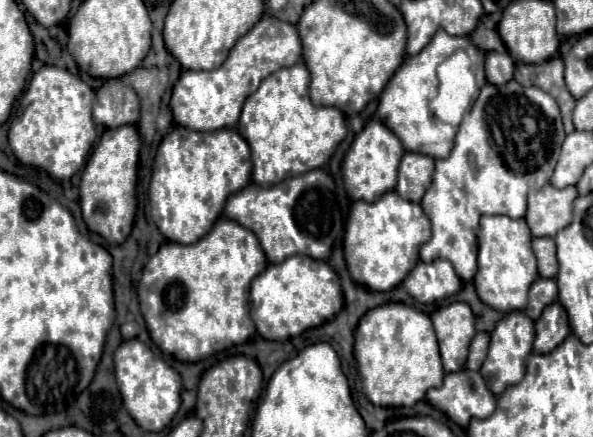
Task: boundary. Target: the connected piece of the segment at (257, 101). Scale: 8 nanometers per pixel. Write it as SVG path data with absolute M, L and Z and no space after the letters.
M300 61L294 67L278 69L268 75L242 107L238 133L246 139L252 151L252 181L262 187L280 183L290 175L302 175L310 169L324 167L346 137L344 113L336 107L312 105L308 83L310 73Z

